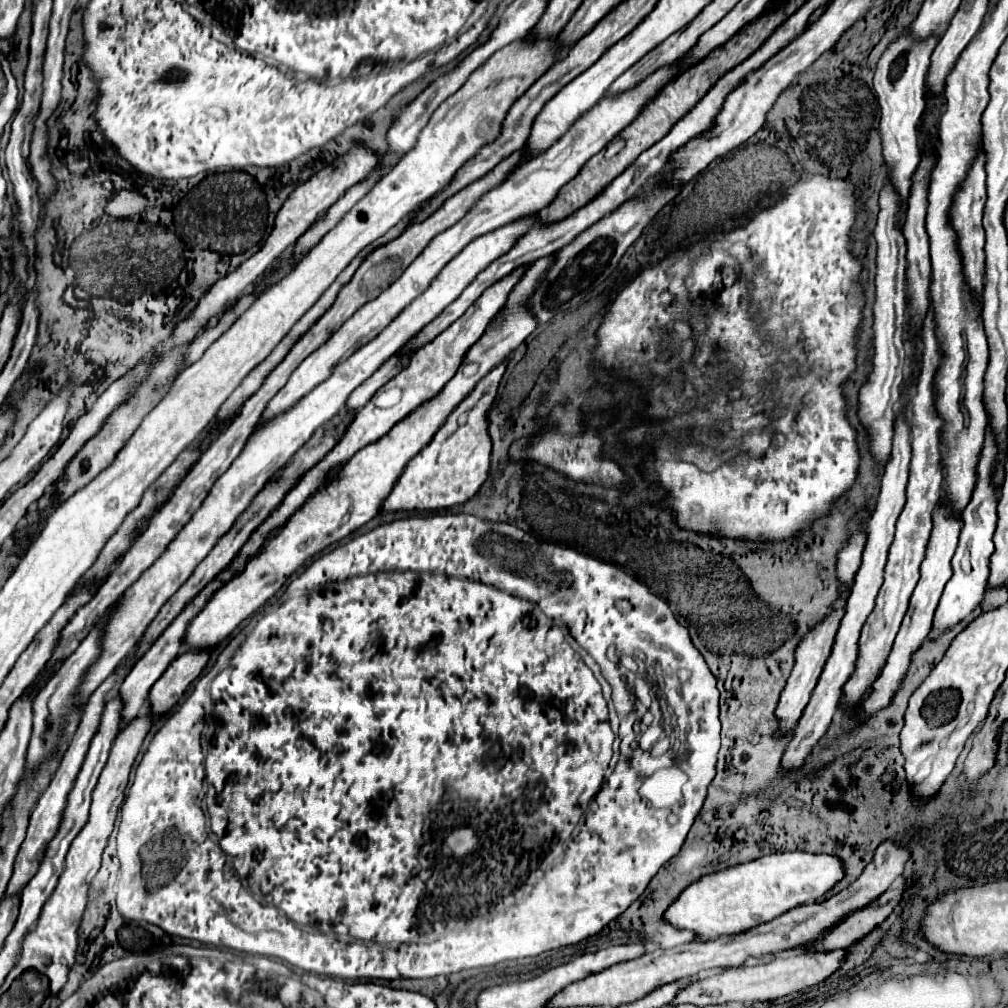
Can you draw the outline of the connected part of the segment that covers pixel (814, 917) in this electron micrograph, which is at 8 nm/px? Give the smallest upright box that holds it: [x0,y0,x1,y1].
[549,839,909,1007]

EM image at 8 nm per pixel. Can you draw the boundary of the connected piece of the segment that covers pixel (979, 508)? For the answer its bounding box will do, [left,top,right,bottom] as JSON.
[929,427,999,639]

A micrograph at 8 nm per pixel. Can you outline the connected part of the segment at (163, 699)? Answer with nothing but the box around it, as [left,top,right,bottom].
[149,651,211,717]

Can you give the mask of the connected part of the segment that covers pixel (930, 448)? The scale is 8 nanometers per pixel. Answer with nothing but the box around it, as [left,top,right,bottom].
[839,311,943,711]

